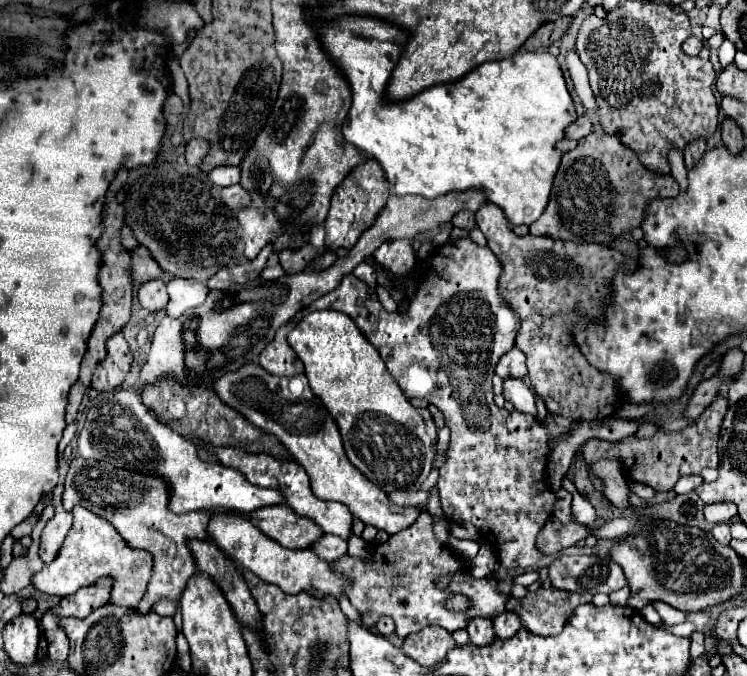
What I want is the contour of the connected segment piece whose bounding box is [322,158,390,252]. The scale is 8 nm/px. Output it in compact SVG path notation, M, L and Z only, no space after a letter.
M366 158L366 162L356 166L348 174L348 178L344 178L344 182L336 188L336 192L332 196L330 212L324 220L326 242L324 242L322 252L336 252L340 248L350 250L358 242L360 234L364 234L364 230L368 230L368 226L372 226L372 222L376 220L376 214L380 214L380 208L386 206L386 200L390 196L388 188L390 188L390 184L384 178L384 170L380 164L374 162L374 158Z

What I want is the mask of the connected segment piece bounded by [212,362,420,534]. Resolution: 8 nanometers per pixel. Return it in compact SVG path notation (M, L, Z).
M252 362L240 366L236 372L220 376L212 384L212 390L220 396L222 402L226 402L226 406L238 410L248 422L280 438L280 442L286 446L292 458L310 476L312 492L318 498L342 502L344 506L348 506L354 518L360 518L364 524L376 526L378 530L386 530L388 534L412 526L412 522L416 522L416 518L420 516L420 510L390 504L386 492L372 484L356 466L350 464L334 418L328 414L324 404L314 396L304 374L298 374L298 380L304 384L304 390L296 396L290 392L290 378L274 376L260 364Z

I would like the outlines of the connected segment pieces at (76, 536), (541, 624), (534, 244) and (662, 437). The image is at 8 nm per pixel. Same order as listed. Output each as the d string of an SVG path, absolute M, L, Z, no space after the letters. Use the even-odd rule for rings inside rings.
M76 506L72 510L72 516L74 524L60 548L60 554L52 564L44 566L32 578L36 590L56 596L68 596L84 586L94 584L100 576L112 576L114 588L110 602L120 606L136 606L140 598L144 598L148 580L152 576L152 554L128 546L128 542L120 538L118 530L108 526L108 520L100 518L98 514L92 514L84 506Z
M538 588L524 598L512 598L508 610L514 610L522 618L522 626L538 636L556 636L564 630L572 610L590 598L586 594L566 592L558 588Z
M492 202L478 208L476 226L484 232L488 248L504 264L500 294L522 320L516 346L528 358L528 376L534 392L544 398L550 412L570 420L612 416L622 404L622 392L612 376L598 372L588 364L576 348L570 330L578 318L576 310L590 318L602 316L612 276L616 270L634 270L636 262L620 256L616 248L600 246L596 242L576 244L570 240L538 238L532 234L520 238L510 230L500 206L492 206Z
M716 396L716 400L704 410L704 414L696 420L696 424L690 428L692 432L656 432L652 438L624 438L620 444L616 442L604 442L604 440L590 440L584 446L584 460L590 466L592 462L600 458L614 458L622 456L622 468L626 474L630 474L632 480L644 482L652 486L654 490L666 490L670 492L680 476L686 474L700 474L704 468L718 468L718 436L720 426L724 420L724 414L728 410L728 400L722 396Z

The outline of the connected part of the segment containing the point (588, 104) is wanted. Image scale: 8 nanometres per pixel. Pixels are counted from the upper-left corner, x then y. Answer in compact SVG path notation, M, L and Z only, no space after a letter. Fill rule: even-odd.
M575 49L569 51L565 58L566 66L570 73L570 78L574 82L574 88L584 104L584 108L588 112L596 112L596 100L592 96L592 90L590 90L590 84L588 84L588 74L586 74L586 66L582 64Z

